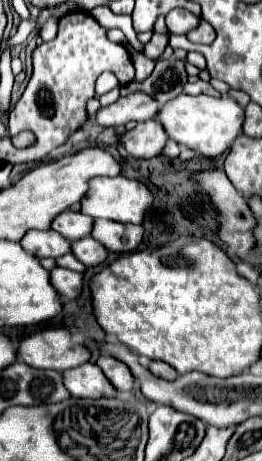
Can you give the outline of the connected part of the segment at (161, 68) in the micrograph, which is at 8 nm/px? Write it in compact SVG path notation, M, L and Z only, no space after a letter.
M164 59L164 61L156 63L156 69L144 81L130 81L128 85L122 85L120 95L124 97L124 95L136 93L136 91L144 91L144 93L152 95L152 99L156 99L160 105L164 105L182 93L184 83L186 83L184 61Z

